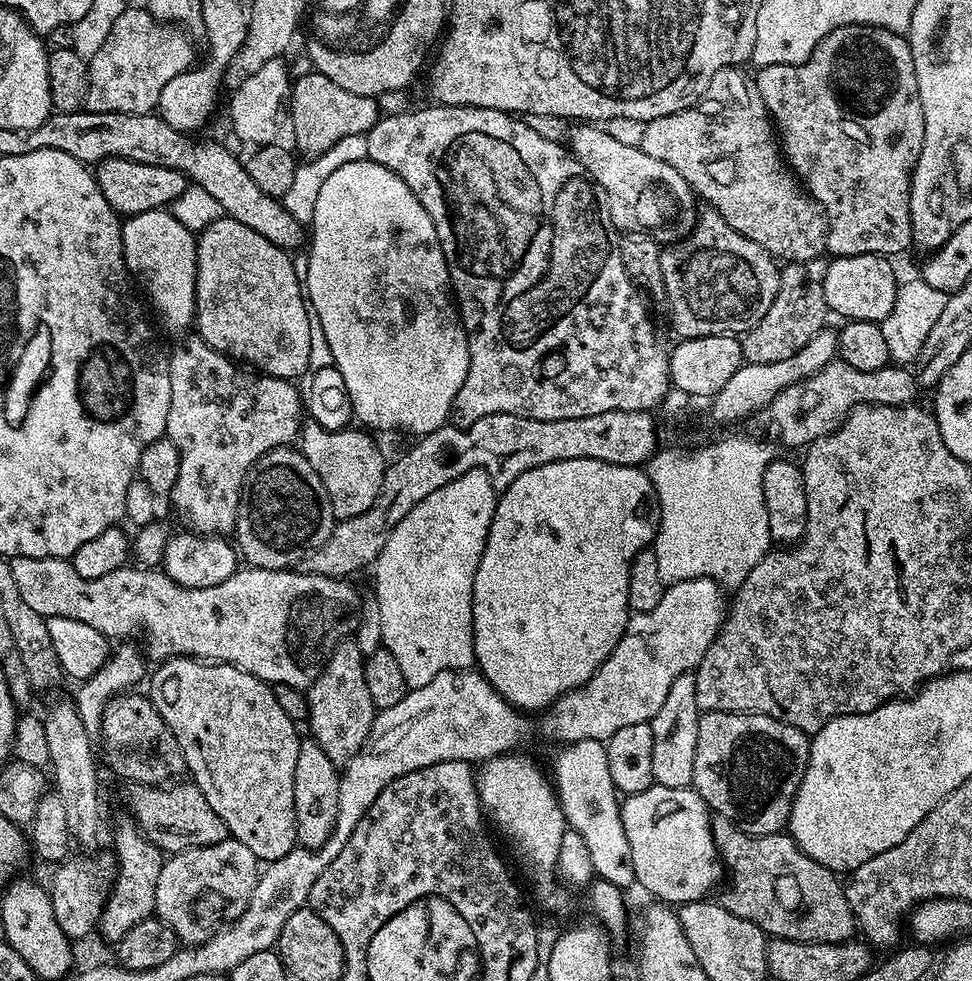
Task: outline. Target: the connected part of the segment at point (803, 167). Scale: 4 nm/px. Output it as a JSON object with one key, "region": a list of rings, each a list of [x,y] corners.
{"region":[[[844,25],[841,28],[834,29],[832,33],[826,34],[824,38],[816,46],[810,54],[808,60],[800,64],[788,65],[766,65],[757,67],[754,72],[756,81],[756,89],[758,94],[762,94],[762,102],[766,102],[766,110],[768,115],[774,121],[774,127],[778,133],[778,139],[784,154],[784,159],[788,161],[789,168],[796,173],[801,184],[808,189],[808,193],[812,195],[820,205],[824,207],[824,213],[828,219],[828,246],[827,251],[833,257],[837,256],[861,256],[862,254],[870,254],[871,256],[882,256],[885,258],[896,258],[899,252],[904,252],[910,248],[912,244],[912,227],[910,226],[910,190],[912,189],[912,175],[916,169],[918,162],[918,154],[922,154],[922,142],[924,141],[924,115],[922,114],[922,98],[918,98],[918,78],[914,74],[914,58],[912,57],[912,47],[908,45],[907,39],[899,32],[891,32],[890,29],[876,28],[874,25]]]}

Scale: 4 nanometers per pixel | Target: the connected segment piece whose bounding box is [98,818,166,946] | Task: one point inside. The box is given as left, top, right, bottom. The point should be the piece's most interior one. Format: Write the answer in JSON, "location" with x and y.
{"location":[133,897]}

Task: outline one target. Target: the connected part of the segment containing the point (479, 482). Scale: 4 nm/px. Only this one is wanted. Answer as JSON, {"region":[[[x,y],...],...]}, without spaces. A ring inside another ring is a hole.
{"region":[[[482,468],[434,490],[390,534],[374,565],[374,595],[382,618],[383,648],[394,654],[409,689],[421,688],[443,672],[473,667],[474,574],[494,518],[498,489]]]}

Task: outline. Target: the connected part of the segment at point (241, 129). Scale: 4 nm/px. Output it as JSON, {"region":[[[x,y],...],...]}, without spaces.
{"region":[[[277,58],[266,62],[250,78],[246,78],[232,93],[230,100],[231,131],[250,146],[268,146],[275,143],[288,116],[288,105],[291,97],[292,74],[284,60]]]}

